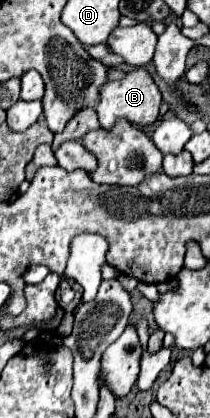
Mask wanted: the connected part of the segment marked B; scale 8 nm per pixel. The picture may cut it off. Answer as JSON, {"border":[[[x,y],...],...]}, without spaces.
{"border":[[[134,68],[130,72],[124,74],[124,78],[120,80],[108,80],[102,88],[100,88],[100,100],[96,104],[96,114],[100,120],[102,128],[110,128],[114,126],[114,122],[118,118],[126,118],[130,120],[134,126],[150,126],[156,118],[158,118],[158,110],[160,110],[160,90],[154,84],[152,76],[148,74],[146,68]]]}

